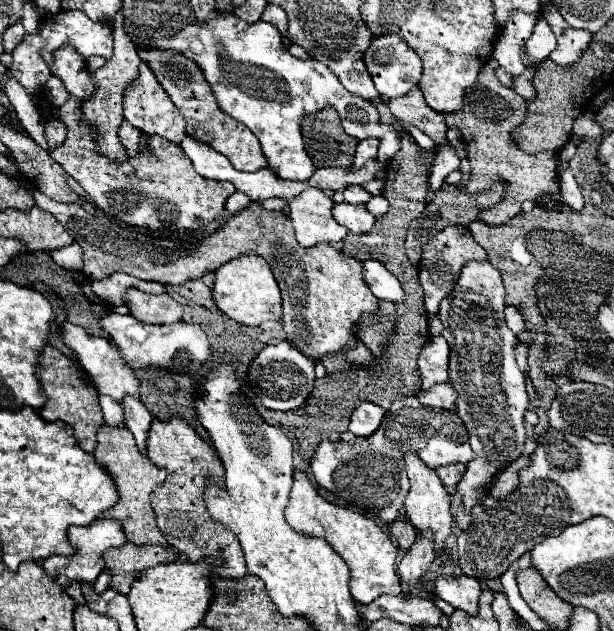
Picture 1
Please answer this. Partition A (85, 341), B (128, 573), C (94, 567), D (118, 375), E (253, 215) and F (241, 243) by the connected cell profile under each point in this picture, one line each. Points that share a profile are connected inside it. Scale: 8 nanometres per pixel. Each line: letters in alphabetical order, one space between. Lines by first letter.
A D
B
C
E F

